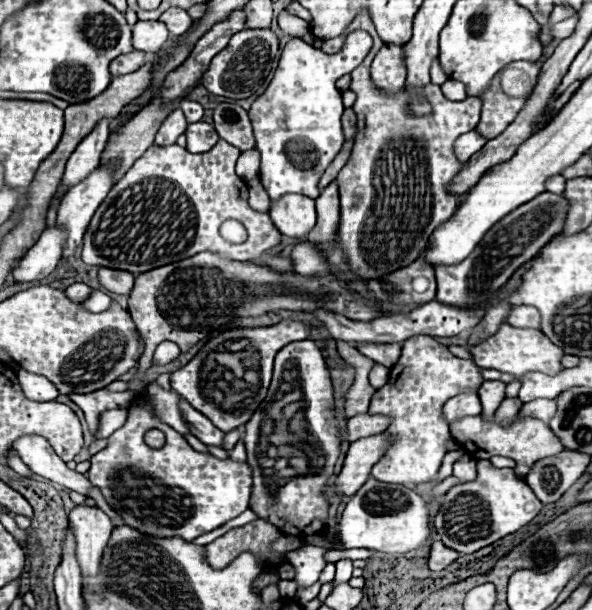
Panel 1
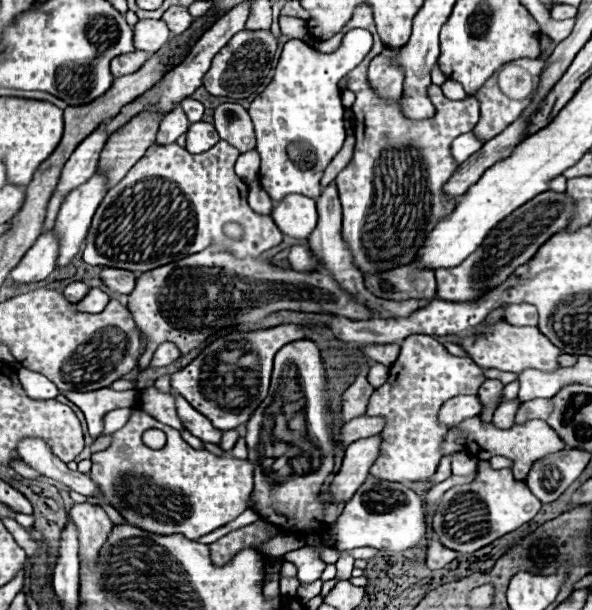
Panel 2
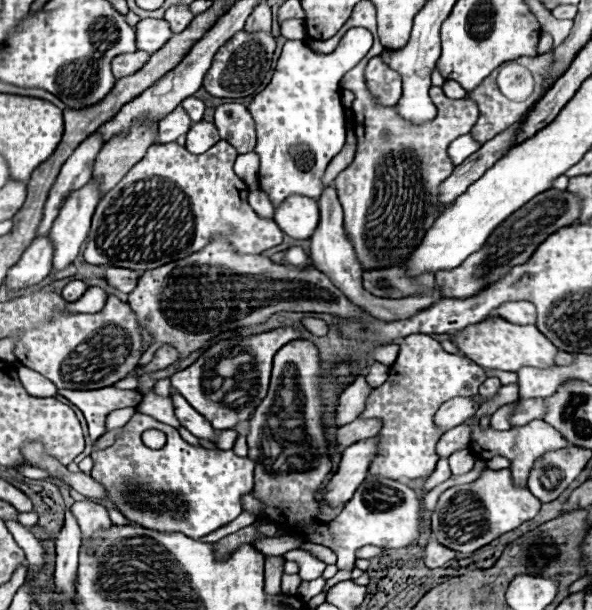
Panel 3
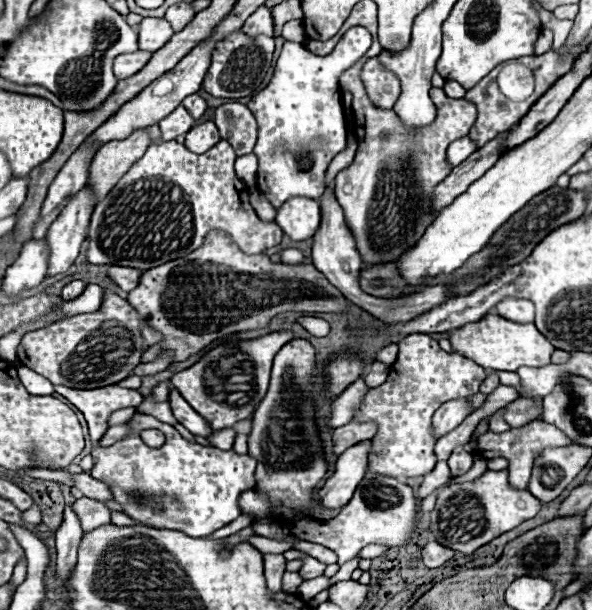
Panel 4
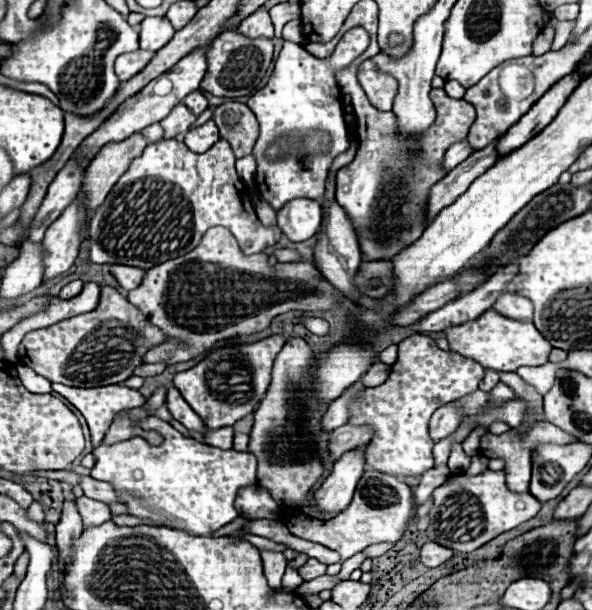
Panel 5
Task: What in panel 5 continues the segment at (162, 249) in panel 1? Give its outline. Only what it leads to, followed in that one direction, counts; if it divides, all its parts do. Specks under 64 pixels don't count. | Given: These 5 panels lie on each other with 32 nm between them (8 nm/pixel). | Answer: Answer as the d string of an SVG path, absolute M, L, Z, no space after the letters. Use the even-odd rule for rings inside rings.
M174 138L148 144L144 154L140 154L138 158L134 158L134 162L130 162L126 174L122 174L122 178L114 184L114 188L106 196L104 204L92 216L90 260L96 264L124 264L150 270L152 266L158 266L166 260L184 256L190 250L194 250L202 234L212 226L228 228L236 236L244 254L258 254L264 248L274 246L280 240L282 232L278 230L278 226L260 224L244 192L244 184L236 174L234 162L236 158L228 142L224 140L218 140L218 144L212 146L206 154L194 154L192 150L188 150L184 142L178 142Z

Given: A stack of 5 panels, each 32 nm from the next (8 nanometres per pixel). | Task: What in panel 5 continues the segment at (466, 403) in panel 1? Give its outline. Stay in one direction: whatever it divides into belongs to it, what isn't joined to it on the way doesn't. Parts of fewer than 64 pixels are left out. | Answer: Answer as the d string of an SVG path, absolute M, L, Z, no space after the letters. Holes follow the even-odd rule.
M454 402L444 404L430 418L430 426L428 426L430 428L430 438L434 442L440 442L442 438L448 438L460 426L460 418L462 418L462 412L456 408Z

